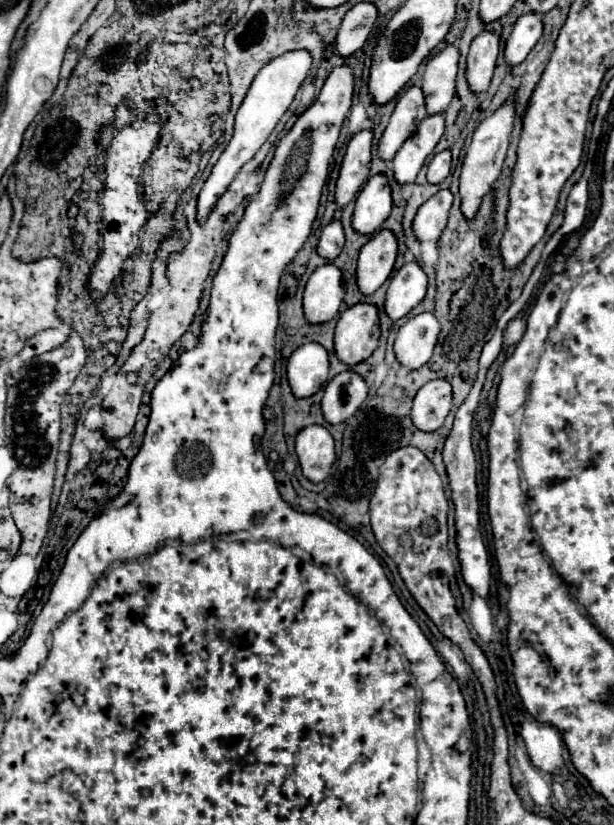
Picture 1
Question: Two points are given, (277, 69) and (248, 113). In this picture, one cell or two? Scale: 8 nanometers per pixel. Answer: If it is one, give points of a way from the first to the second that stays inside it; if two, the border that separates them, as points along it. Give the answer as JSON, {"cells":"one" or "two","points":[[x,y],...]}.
{"cells":"one","points":[[268,96]]}

